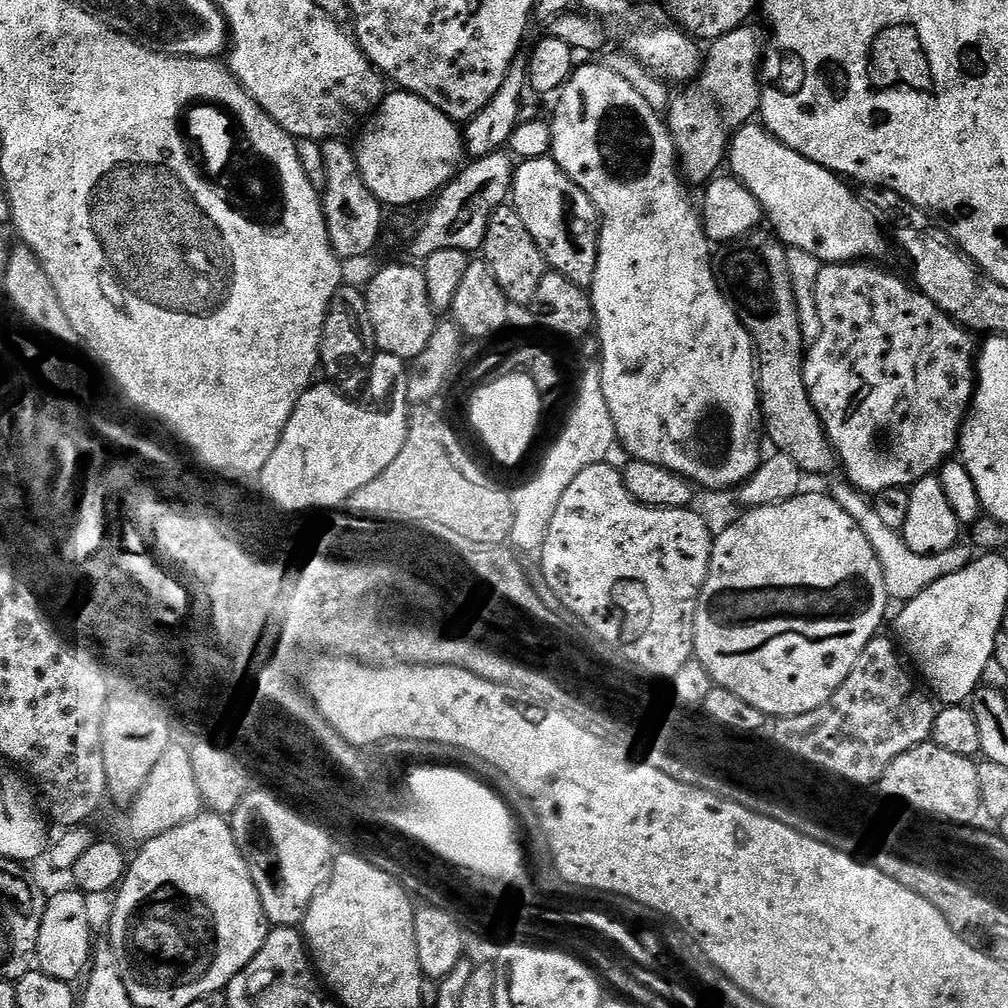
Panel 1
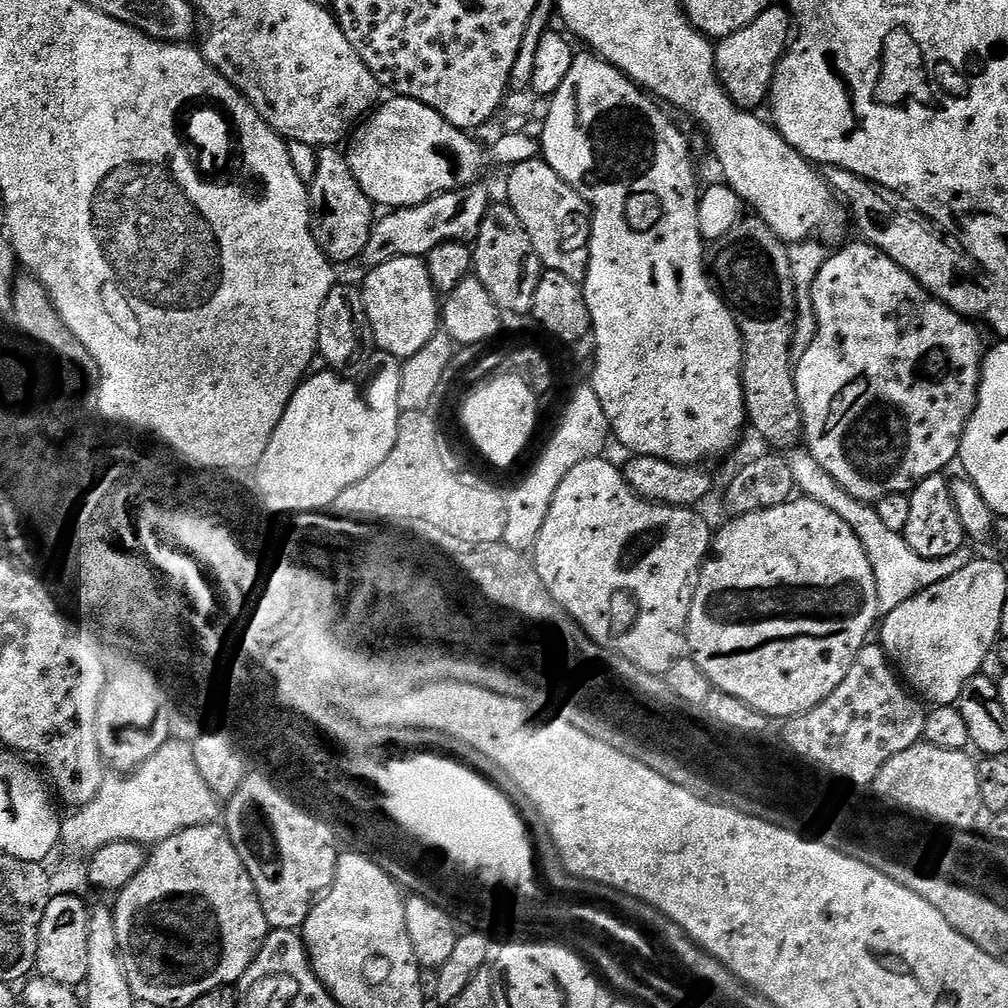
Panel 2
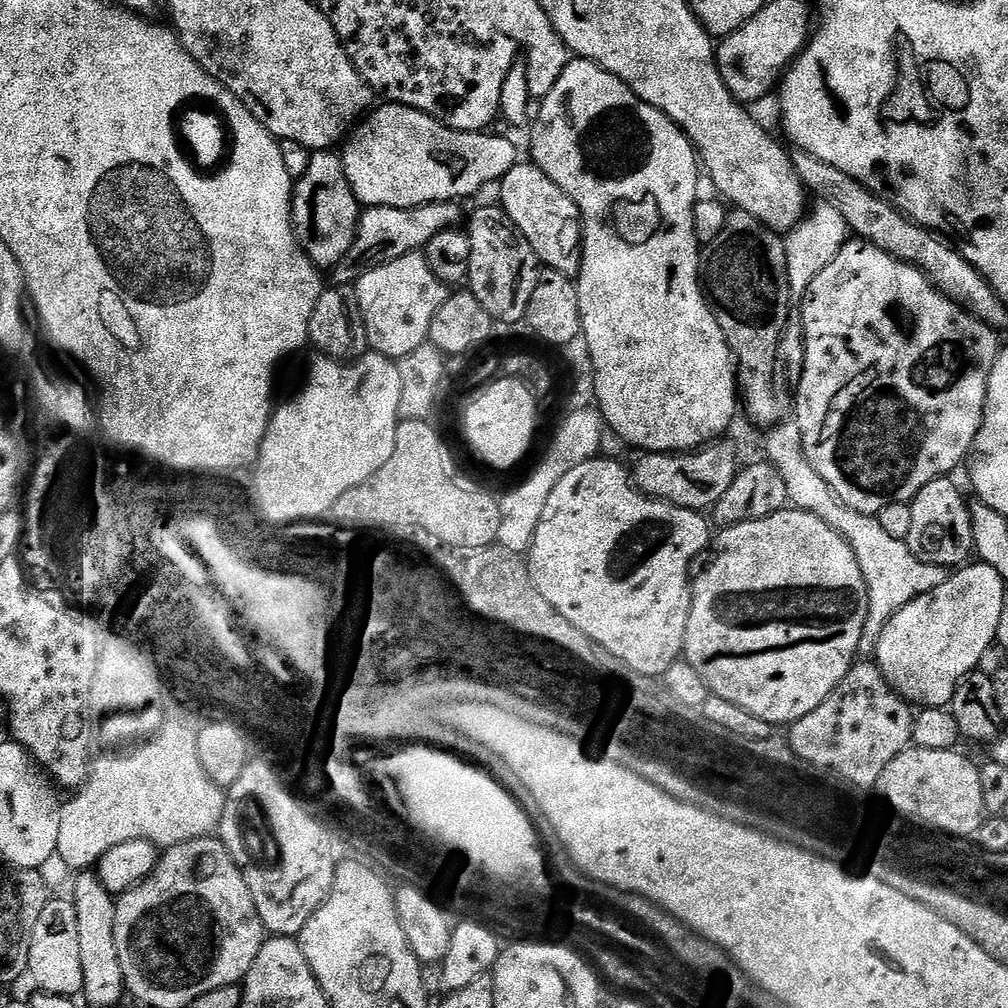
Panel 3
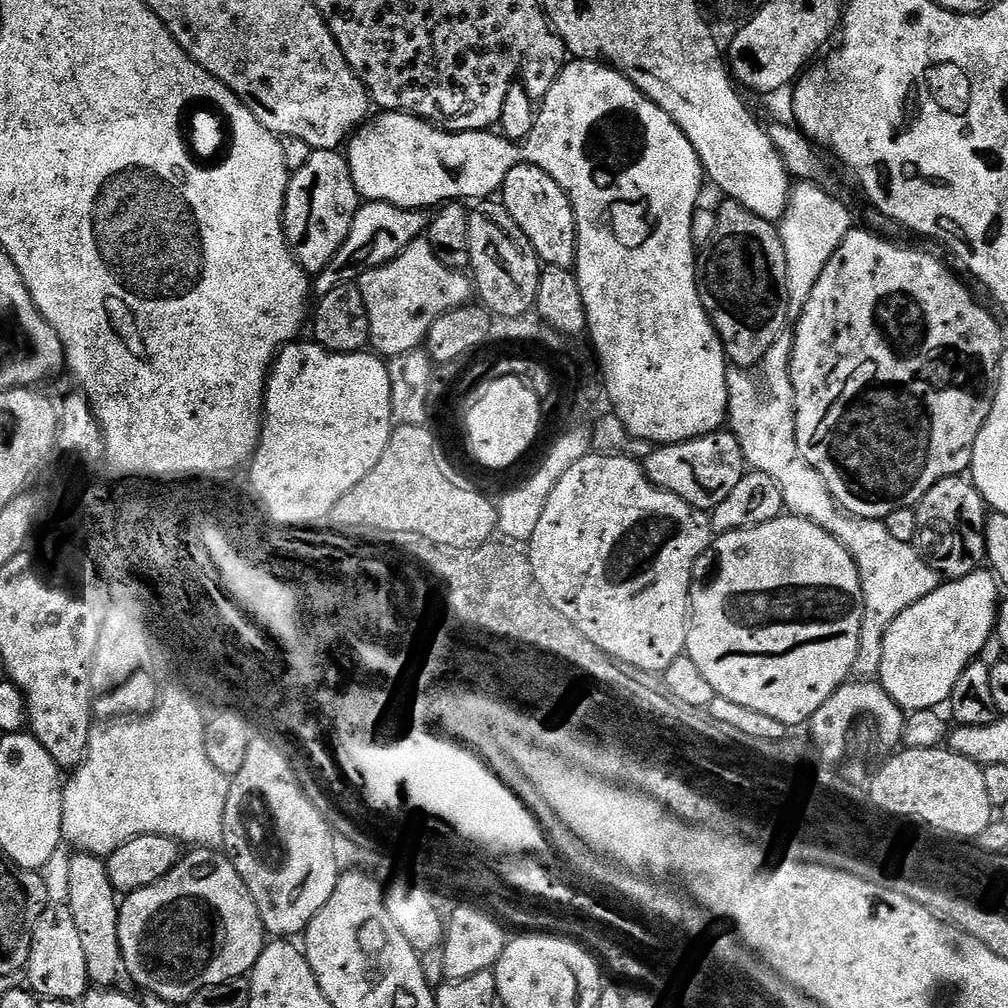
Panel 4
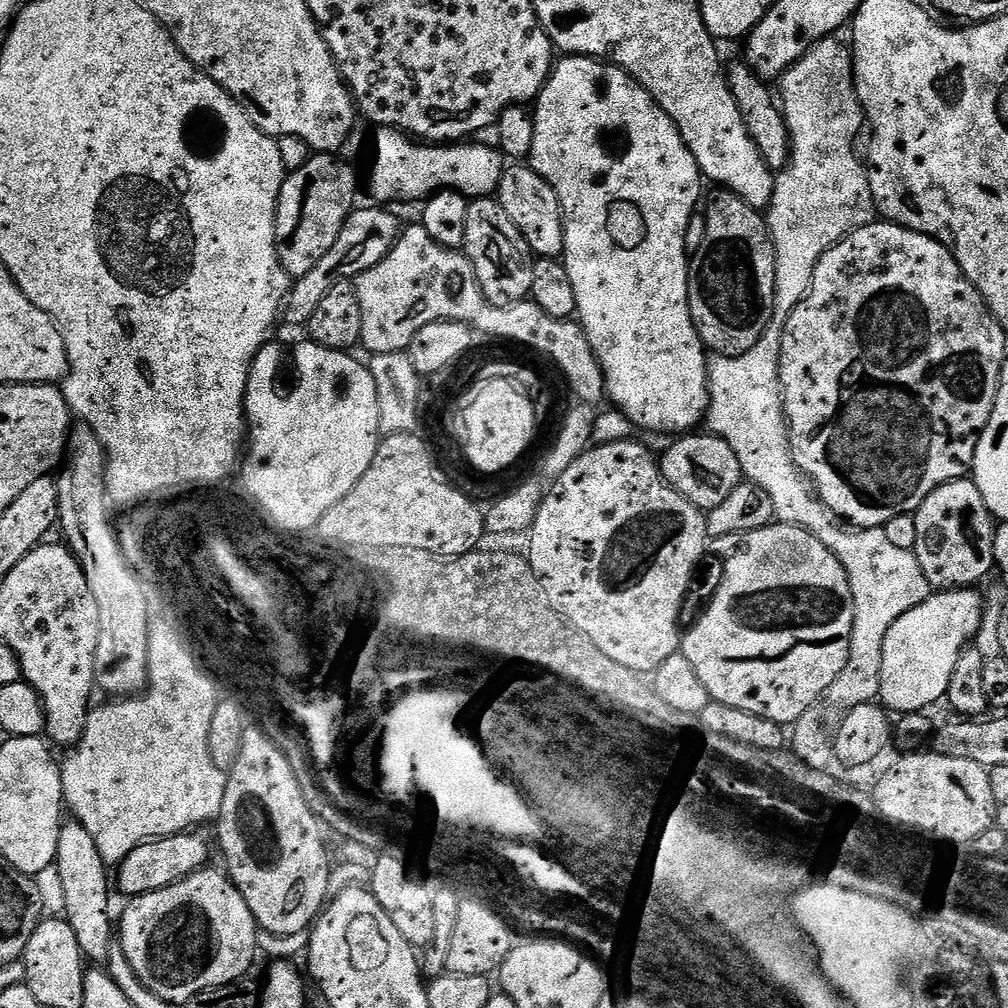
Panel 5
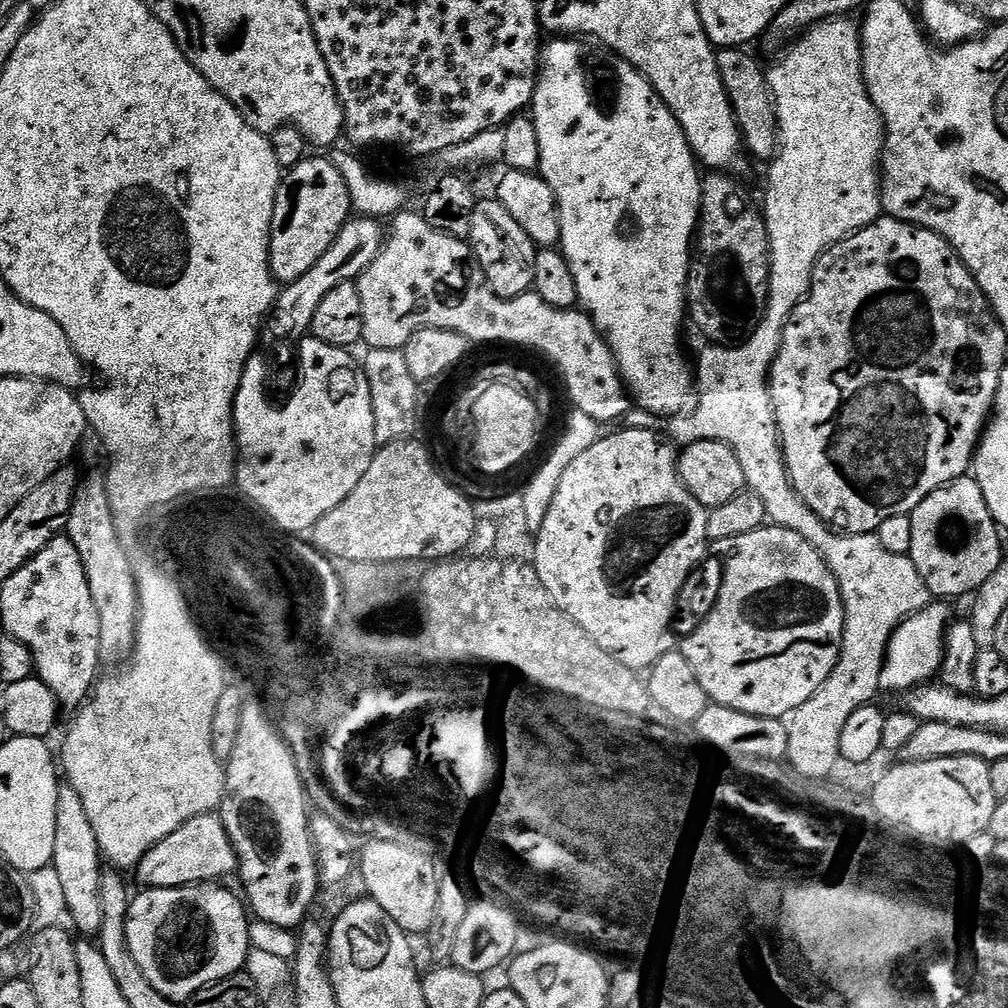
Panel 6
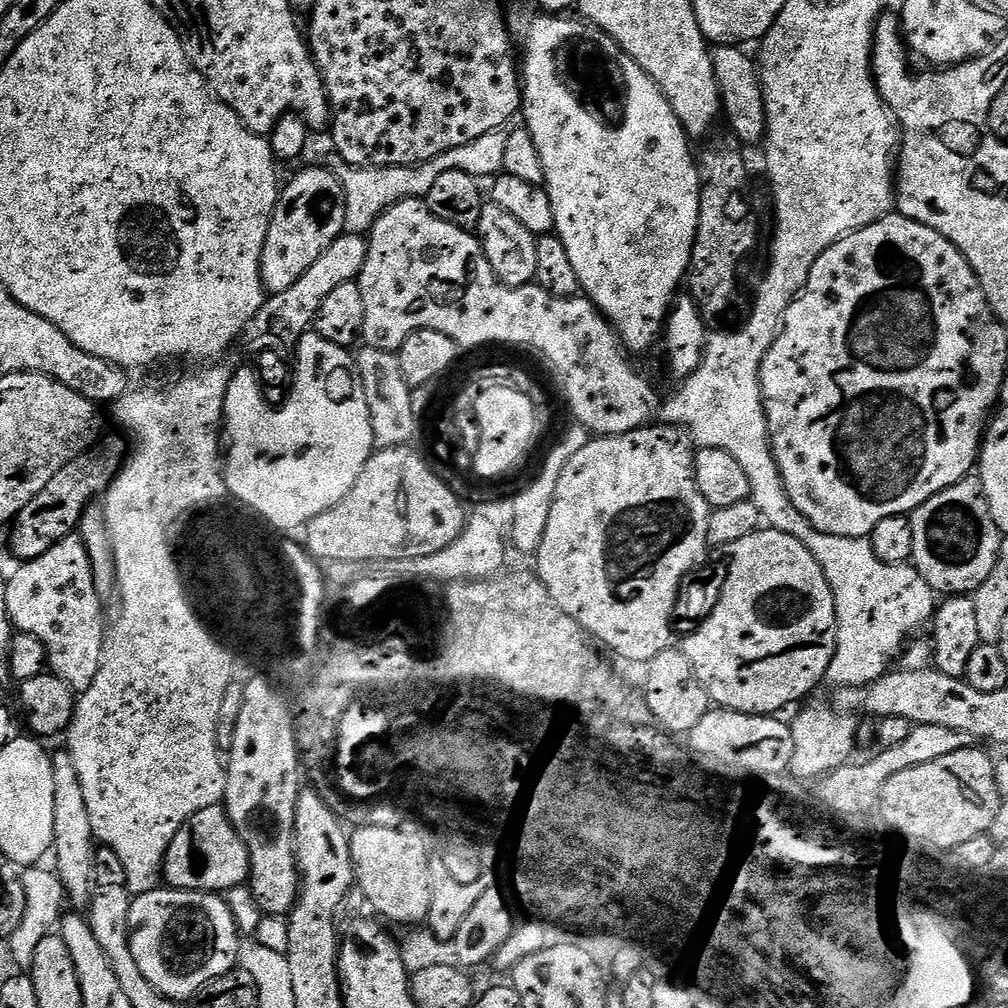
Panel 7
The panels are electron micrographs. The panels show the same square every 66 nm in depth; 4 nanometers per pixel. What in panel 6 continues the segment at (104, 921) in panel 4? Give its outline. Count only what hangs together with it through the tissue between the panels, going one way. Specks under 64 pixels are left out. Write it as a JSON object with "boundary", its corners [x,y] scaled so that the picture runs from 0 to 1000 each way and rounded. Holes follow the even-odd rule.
{"boundary":[[[66,776],[61,777],[58,784],[58,808],[56,809],[56,818],[54,819],[54,847],[52,848],[51,859],[58,865],[59,874],[63,878],[63,886],[65,889],[66,912],[71,912],[70,920],[76,926],[80,925],[80,930],[98,930],[101,923],[101,887],[99,886],[99,866],[101,864],[101,846],[97,839],[97,831],[93,831],[93,819],[89,819],[89,812],[85,812],[85,804],[81,800],[81,792],[77,792],[77,784]]]}

